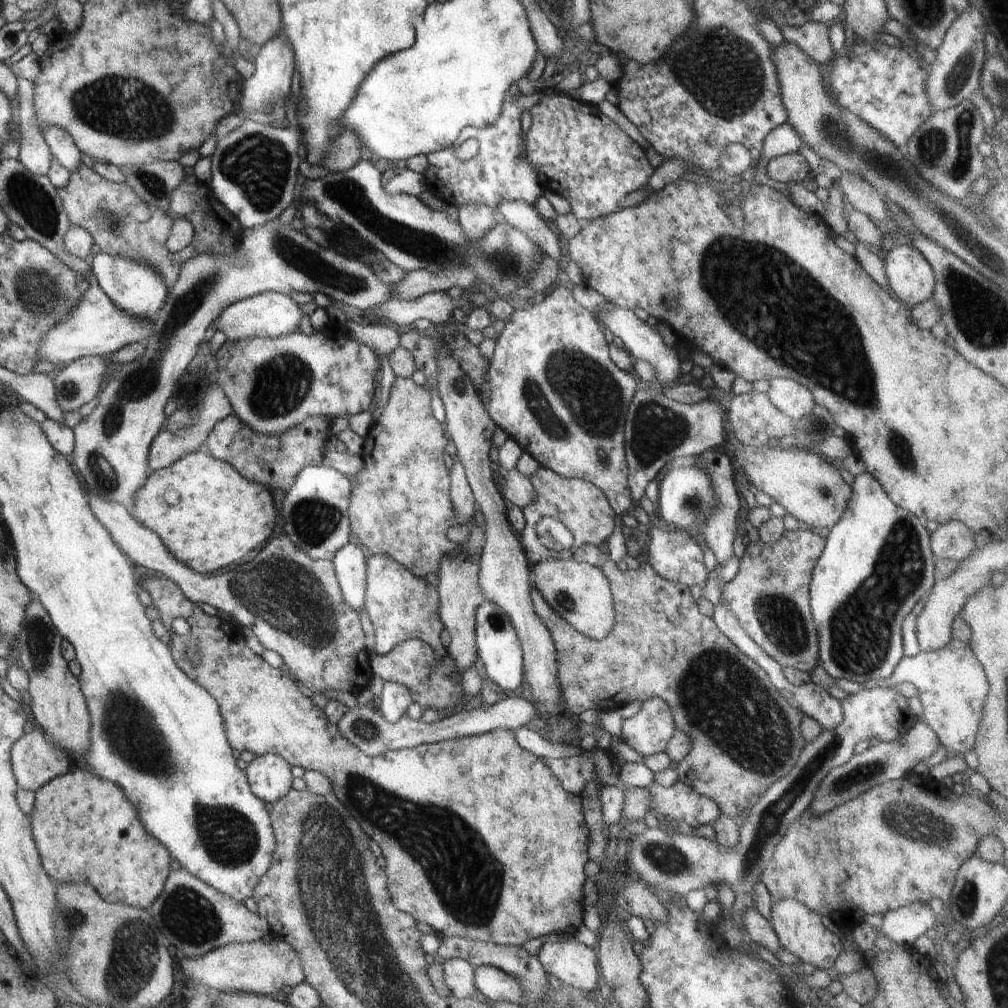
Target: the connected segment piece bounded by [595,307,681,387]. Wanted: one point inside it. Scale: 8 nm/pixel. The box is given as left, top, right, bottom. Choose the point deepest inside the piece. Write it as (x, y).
(642, 341)

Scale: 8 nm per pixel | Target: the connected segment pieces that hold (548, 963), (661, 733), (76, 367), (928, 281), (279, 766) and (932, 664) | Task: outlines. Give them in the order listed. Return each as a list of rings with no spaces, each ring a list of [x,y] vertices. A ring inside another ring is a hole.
[[[572,941],[543,943],[537,954],[542,968],[567,986],[591,992],[601,985],[595,950]]]
[[[653,696],[635,716],[623,721],[621,739],[640,755],[654,756],[666,752],[675,729],[670,707]]]
[[[100,356],[76,359],[54,373],[56,402],[62,412],[79,411],[81,406],[100,394],[104,368],[109,364]]]
[[[894,245],[884,260],[890,292],[909,309],[928,302],[935,289],[935,276],[928,261],[912,245]]]
[[[265,754],[256,756],[244,771],[252,794],[264,802],[274,804],[292,788],[290,768],[282,756]]]
[[[952,639],[944,648],[934,652],[920,652],[904,660],[894,668],[894,682],[910,682],[918,688],[918,700],[924,712],[926,722],[938,736],[946,752],[946,758],[955,758],[974,750],[976,732],[979,732],[980,720],[984,714],[984,700],[988,698],[990,688],[980,662],[976,660],[969,643]]]

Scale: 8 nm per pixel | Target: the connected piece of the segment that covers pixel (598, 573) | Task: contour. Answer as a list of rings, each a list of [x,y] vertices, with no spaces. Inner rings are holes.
[[[549,558],[531,565],[532,580],[546,604],[576,630],[590,638],[602,638],[614,624],[614,602],[608,580],[600,567],[569,559]]]

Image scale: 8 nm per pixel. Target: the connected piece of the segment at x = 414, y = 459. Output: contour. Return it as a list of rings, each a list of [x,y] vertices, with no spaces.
[[[395,377],[392,383],[388,402],[378,420],[373,421],[368,433],[363,437],[362,452],[360,456],[364,468],[358,472],[358,484],[352,488],[350,495],[350,532],[360,540],[360,546],[367,554],[386,554],[392,560],[397,560],[414,576],[430,578],[433,581],[438,574],[438,566],[446,556],[468,556],[478,558],[485,541],[485,532],[475,528],[466,534],[464,542],[455,543],[448,540],[446,532],[454,528],[458,522],[450,492],[448,492],[448,472],[442,460],[448,436],[444,424],[432,415],[430,408],[430,394],[427,385],[417,385],[412,378],[404,379]]]

